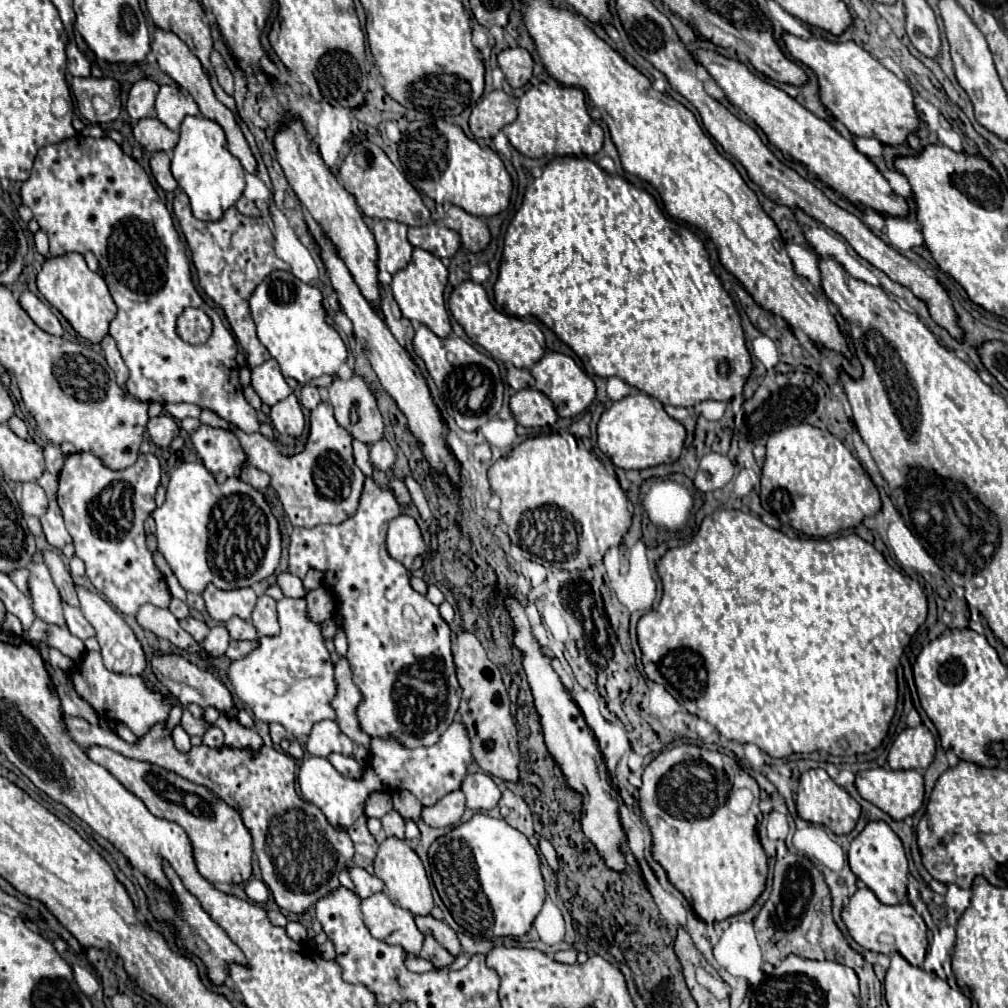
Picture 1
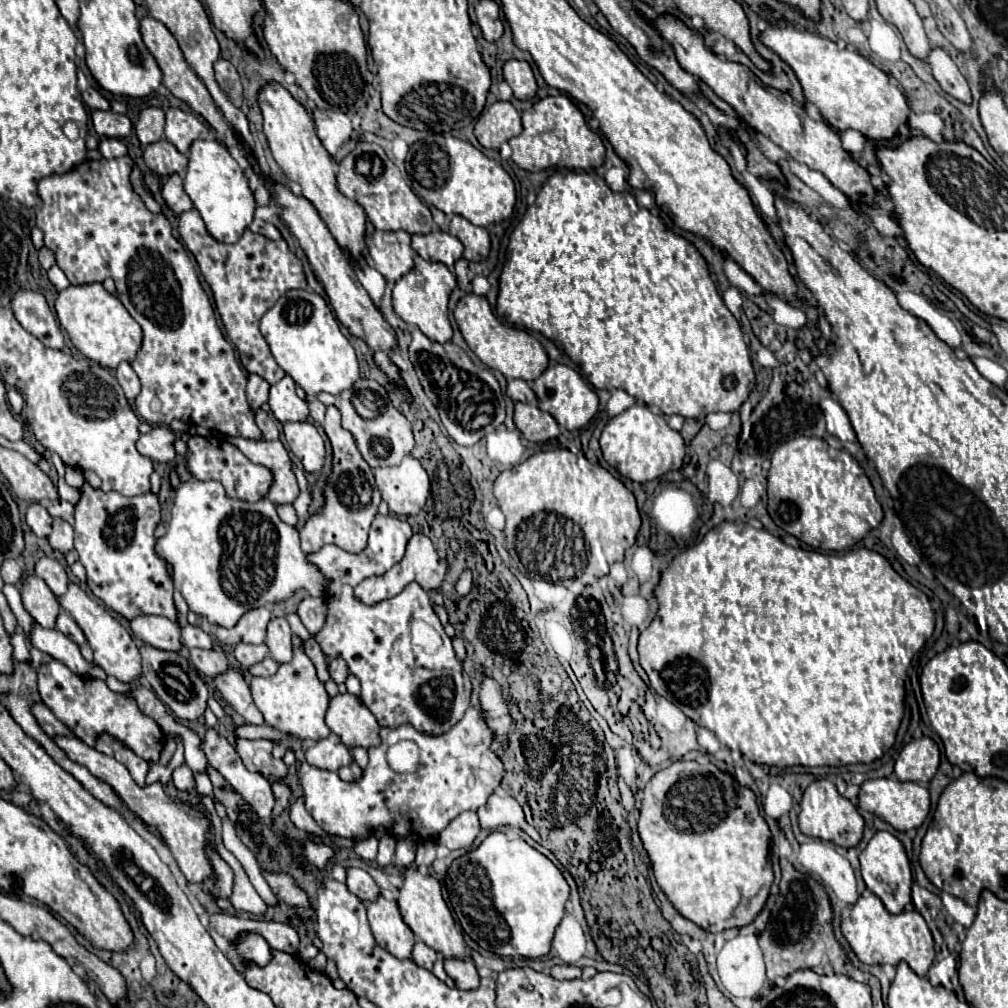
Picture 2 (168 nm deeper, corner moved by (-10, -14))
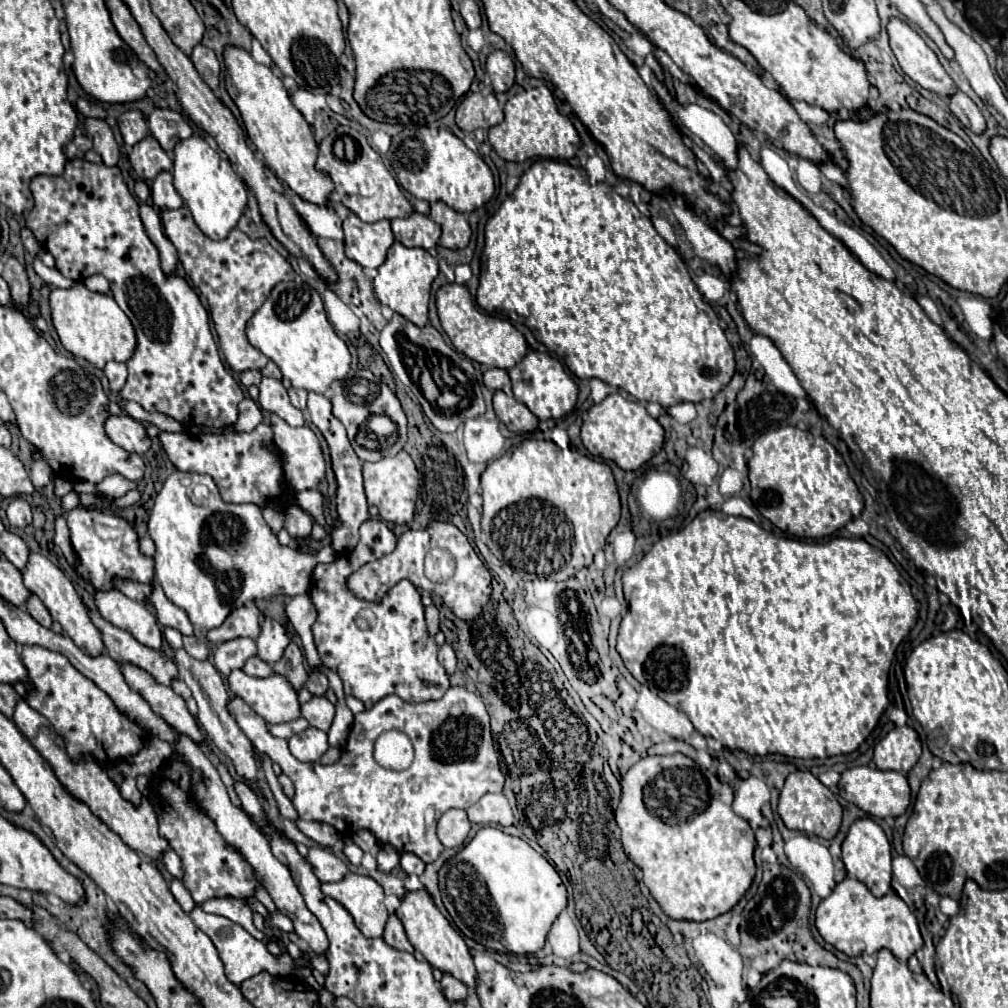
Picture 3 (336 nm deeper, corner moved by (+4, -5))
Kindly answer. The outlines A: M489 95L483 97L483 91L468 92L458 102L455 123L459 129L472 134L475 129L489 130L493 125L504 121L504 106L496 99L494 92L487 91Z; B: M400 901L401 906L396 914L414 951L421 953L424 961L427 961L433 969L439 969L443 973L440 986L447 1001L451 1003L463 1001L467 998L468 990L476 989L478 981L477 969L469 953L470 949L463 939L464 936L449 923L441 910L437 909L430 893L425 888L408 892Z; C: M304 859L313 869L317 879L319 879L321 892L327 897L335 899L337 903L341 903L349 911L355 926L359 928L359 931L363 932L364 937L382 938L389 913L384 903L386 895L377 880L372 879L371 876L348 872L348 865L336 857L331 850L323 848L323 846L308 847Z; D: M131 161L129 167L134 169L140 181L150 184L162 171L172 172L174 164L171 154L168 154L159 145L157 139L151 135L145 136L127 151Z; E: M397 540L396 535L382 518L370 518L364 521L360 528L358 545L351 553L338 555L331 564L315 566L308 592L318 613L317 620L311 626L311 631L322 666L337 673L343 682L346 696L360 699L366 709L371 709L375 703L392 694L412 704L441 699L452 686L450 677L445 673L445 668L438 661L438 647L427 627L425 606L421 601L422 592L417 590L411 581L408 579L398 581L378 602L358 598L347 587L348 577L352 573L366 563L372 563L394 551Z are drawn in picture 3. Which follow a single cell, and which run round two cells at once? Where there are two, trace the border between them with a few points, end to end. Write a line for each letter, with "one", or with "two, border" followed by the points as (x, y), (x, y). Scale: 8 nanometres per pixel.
A: one
B: two, border (443, 974), (450, 974), (460, 980), (468, 989)
C: two, border (347, 871), (338, 880), (320, 882)
D: one
E: one

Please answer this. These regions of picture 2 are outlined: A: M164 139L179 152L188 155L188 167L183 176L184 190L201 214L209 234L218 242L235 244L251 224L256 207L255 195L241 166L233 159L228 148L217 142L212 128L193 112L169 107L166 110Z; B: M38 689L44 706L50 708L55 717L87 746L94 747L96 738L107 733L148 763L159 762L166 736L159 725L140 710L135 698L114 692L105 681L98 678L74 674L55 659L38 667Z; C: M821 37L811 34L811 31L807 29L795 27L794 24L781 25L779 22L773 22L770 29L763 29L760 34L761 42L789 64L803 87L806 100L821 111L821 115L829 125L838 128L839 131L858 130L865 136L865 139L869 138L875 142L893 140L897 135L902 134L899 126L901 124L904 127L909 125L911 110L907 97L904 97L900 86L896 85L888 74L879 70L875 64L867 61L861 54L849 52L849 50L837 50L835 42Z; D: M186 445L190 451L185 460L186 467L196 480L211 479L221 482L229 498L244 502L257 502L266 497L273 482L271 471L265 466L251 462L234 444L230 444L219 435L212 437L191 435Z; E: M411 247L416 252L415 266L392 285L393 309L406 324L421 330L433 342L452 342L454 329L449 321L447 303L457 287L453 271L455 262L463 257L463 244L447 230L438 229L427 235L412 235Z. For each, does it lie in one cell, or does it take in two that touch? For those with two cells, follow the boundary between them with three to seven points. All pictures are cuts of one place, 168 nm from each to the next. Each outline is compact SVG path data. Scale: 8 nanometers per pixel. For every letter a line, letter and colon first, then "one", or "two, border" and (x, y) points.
A: two, border (215, 137), (195, 139), (190, 144), (189, 154)
B: one
C: one
D: one
E: two, border (416, 255), (418, 254), (429, 261), (439, 261), (452, 272)

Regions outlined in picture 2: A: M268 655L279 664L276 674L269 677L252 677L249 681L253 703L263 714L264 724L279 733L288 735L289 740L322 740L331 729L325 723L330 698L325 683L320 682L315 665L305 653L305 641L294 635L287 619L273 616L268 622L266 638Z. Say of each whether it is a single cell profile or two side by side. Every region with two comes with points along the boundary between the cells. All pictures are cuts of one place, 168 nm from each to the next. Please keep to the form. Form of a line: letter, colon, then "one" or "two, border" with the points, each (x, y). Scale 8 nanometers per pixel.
A: two, border (293, 634), (291, 636), (291, 659), (279, 664)

